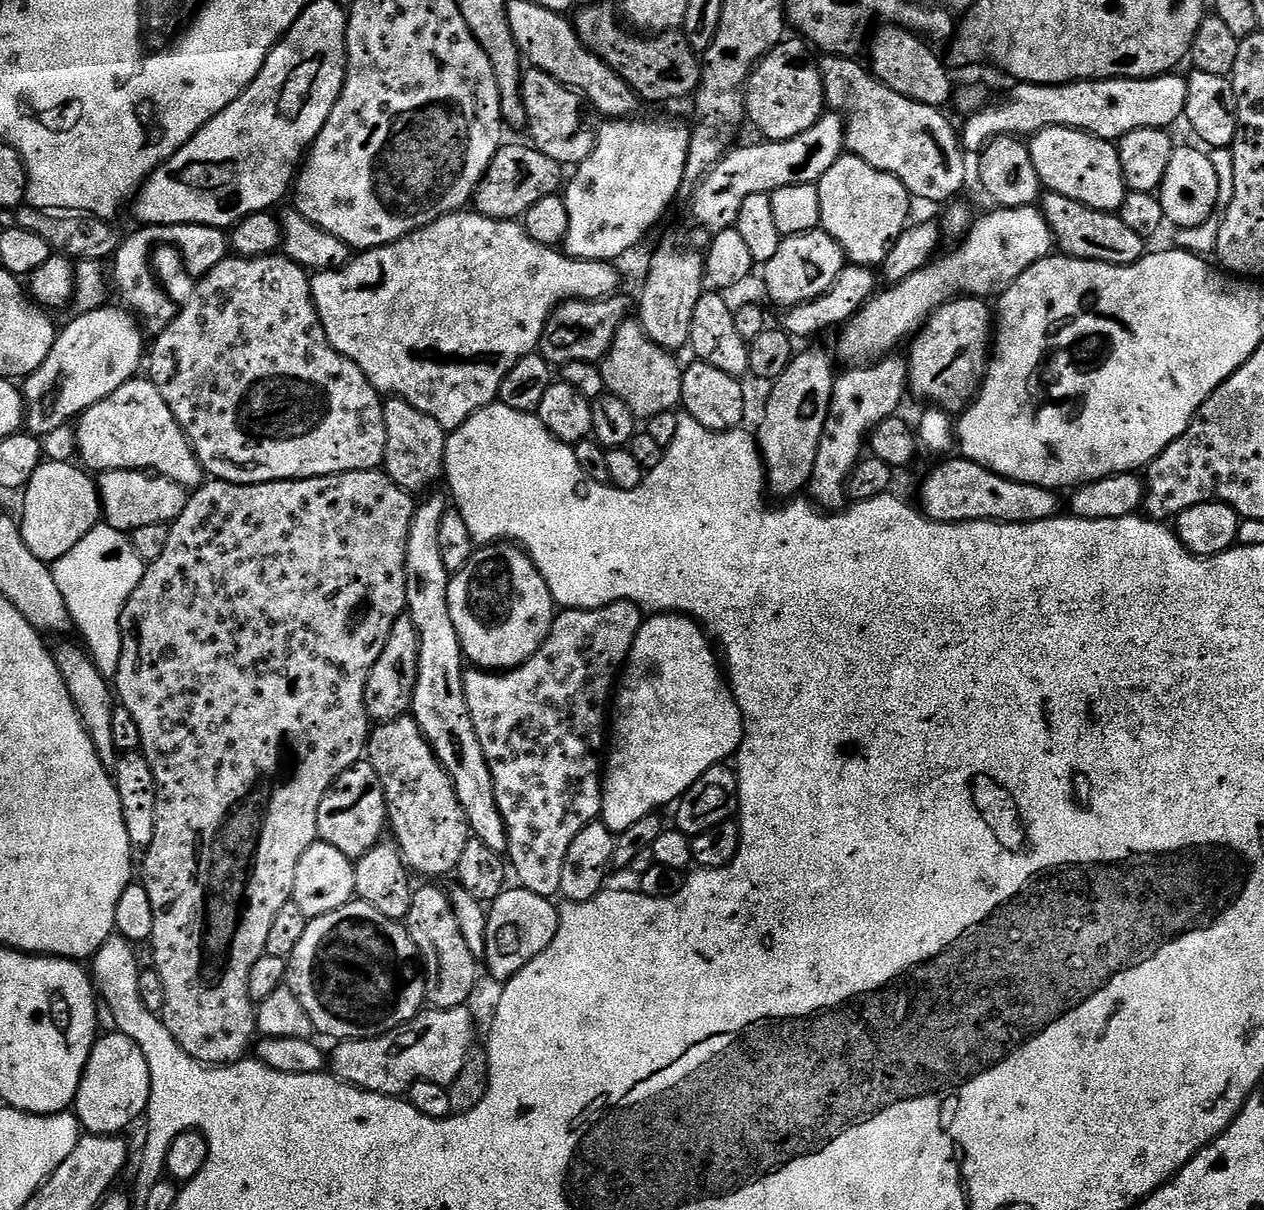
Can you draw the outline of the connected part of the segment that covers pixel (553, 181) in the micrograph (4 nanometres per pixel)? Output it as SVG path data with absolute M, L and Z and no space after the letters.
M501 143L486 174L476 187L475 211L486 218L519 221L528 213L530 206L534 206L534 202L555 196L561 191L560 172L561 164L554 162L554 158L546 158L546 154L539 152L531 143Z

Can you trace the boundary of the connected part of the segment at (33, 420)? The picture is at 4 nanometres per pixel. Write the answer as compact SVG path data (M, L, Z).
M105 306L92 313L70 319L71 321L65 328L59 329L46 362L42 362L42 366L38 366L38 370L34 370L23 381L26 428L31 435L42 438L46 434L50 434L50 430L58 430L63 424L75 421L83 416L85 410L90 406L102 402L107 396L114 394L114 390L118 390L118 386L133 379L139 373L136 372L139 368L141 371L146 360L146 340L144 344L144 336L140 333L141 321L123 307L120 307L121 309L112 307Z

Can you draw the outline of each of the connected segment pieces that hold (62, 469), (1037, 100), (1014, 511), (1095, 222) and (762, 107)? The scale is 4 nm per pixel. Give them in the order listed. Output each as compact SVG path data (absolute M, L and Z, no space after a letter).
M44 460L36 467L34 474L28 479L28 484L22 489L24 513L18 516L20 533L26 546L30 546L31 552L39 560L54 562L58 558L62 558L62 554L74 550L74 546L78 546L78 542L82 542L82 538L86 538L86 534L90 534L90 530L94 530L94 526L101 523L102 509L97 481L83 467L75 468L76 466L72 462Z
M1165 74L1162 76L1146 76L1143 80L1075 80L1069 84L1026 84L1017 83L1016 89L1005 100L985 104L981 112L967 117L963 121L962 144L969 153L983 152L990 140L999 136L1019 136L1031 138L1046 127L1076 128L1080 132L1088 132L1100 140L1118 142L1130 130L1139 128L1171 129L1171 124L1183 117L1186 110L1186 90L1188 81L1182 75Z
M963 458L944 460L920 488L919 511L940 524L965 524L975 520L996 520L999 524L1033 524L1053 519L1061 511L1055 491L994 474Z
M1045 191L1038 207L1050 230L1055 247L1076 260L1093 260L1103 264L1133 264L1146 255L1146 241L1126 227L1119 214L1094 210L1082 202L1074 202L1057 192Z
M785 38L780 41L770 54L760 59L756 69L752 71L752 77L748 79L748 106L746 109L747 119L761 132L764 140L789 140L802 130L810 130L814 122L818 122L826 111L826 93L824 90L824 77L818 67L817 61L812 61L813 53L809 45L803 39Z

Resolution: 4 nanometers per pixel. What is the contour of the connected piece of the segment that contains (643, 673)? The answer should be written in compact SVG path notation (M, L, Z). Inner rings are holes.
M665 612L649 615L641 623L622 669L622 679L614 692L614 711L610 716L610 748L613 752L607 753L606 771L602 776L600 816L614 834L628 830L639 819L659 813L662 810L659 808L667 804L675 805L684 792L706 774L706 770L724 764L727 756L728 759L735 757L740 751L744 715L736 705L731 687L722 675L717 653L714 648L712 653L711 647L705 629L691 616Z

